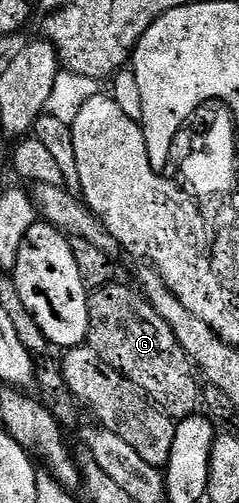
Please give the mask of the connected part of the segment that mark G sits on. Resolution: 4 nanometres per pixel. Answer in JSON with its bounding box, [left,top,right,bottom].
[86,281,202,421]

